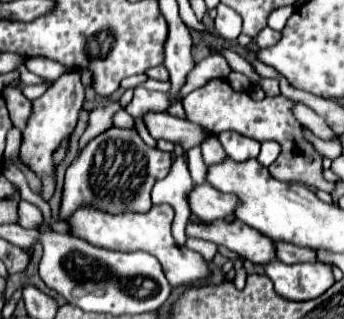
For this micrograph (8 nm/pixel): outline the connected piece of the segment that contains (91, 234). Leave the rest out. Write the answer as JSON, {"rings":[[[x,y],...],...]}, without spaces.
{"rings":[[[169,205],[151,207],[149,213],[121,213],[121,215],[99,213],[97,209],[83,207],[83,209],[77,209],[75,215],[67,219],[67,223],[71,223],[73,235],[83,237],[85,241],[89,241],[97,247],[113,249],[113,251],[147,251],[147,253],[155,255],[161,261],[171,287],[189,287],[197,281],[211,277],[209,261],[203,255],[199,255],[187,247],[179,247],[175,243],[175,239],[171,235],[173,209]]]}

